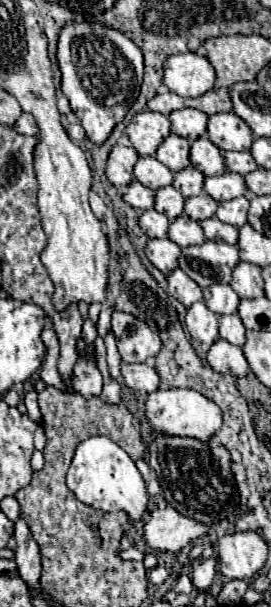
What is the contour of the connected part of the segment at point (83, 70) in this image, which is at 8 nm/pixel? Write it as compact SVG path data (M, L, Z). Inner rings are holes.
M71 21L71 23L65 23L59 31L55 59L61 71L61 91L69 99L73 113L79 117L87 137L97 145L103 143L109 137L111 129L125 117L125 113L137 99L137 93L143 81L141 49L119 29L113 29L95 21Z

